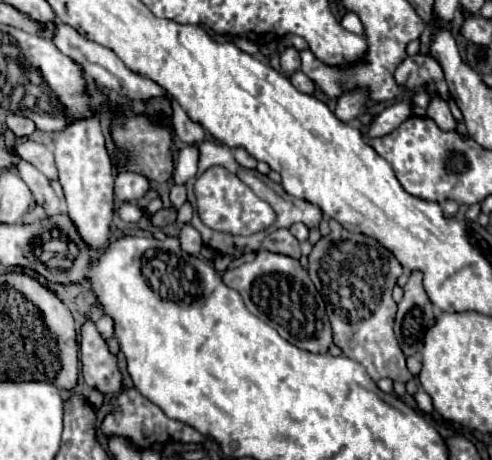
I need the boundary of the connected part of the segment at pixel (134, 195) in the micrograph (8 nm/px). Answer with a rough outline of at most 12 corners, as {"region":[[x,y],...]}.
{"region":[[120,172],[116,196],[126,202],[142,198],[150,188],[136,172]]}

